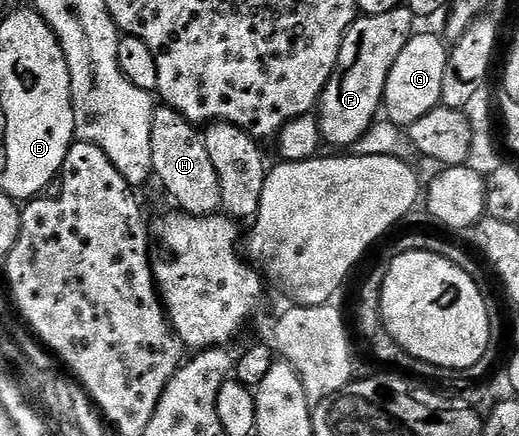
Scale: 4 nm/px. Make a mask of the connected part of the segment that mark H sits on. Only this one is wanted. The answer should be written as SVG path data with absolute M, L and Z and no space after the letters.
M154 107L151 118L151 162L155 180L165 187L180 211L192 216L211 216L221 212L219 174L215 174L215 166L211 166L205 137L174 108Z

